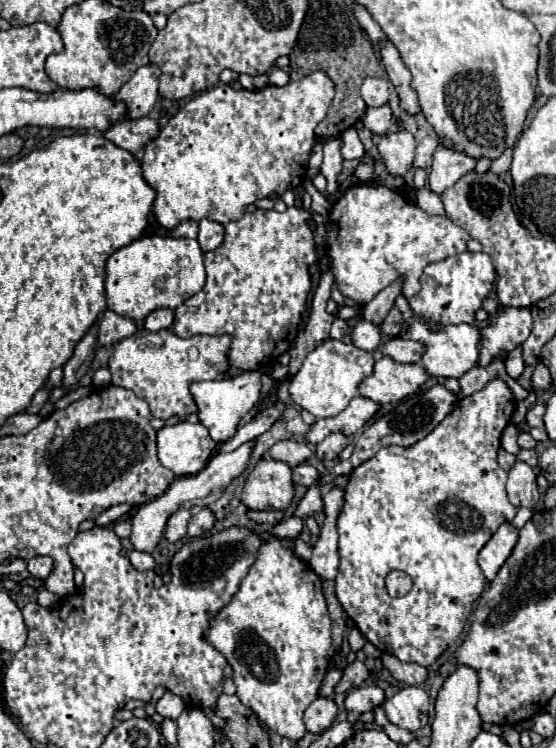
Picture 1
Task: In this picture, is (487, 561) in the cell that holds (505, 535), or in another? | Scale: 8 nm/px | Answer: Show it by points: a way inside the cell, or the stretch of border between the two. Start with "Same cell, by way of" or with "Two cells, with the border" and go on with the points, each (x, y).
Same cell, by way of (495, 560)

